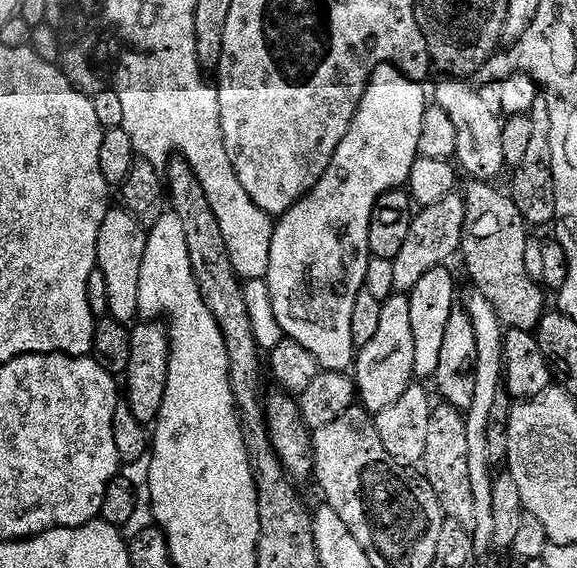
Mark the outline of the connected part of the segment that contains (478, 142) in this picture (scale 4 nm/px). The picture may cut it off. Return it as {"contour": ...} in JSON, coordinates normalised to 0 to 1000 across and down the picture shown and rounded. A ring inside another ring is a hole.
{"contour":[[[764,141],[757,151],[757,173],[754,185],[768,190],[775,204],[782,204],[782,218],[789,218],[789,285],[801,301],[808,299],[815,315],[828,320],[853,322],[854,313],[868,306],[868,299],[877,298],[872,278],[870,210],[863,195],[841,181],[841,173],[827,158],[818,158],[808,143],[802,141]],[[863,208],[863,210],[861,210]],[[799,292],[801,294],[799,294]]]}

